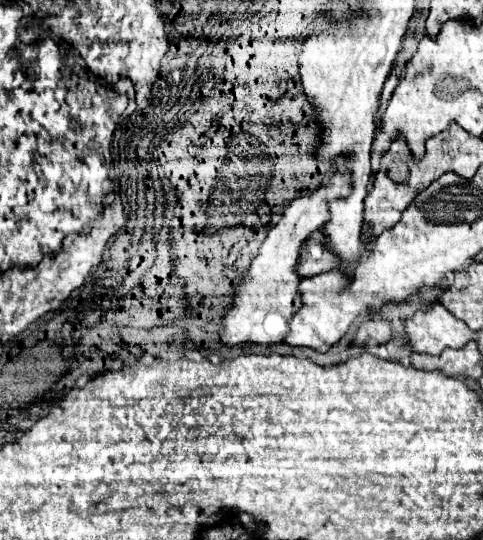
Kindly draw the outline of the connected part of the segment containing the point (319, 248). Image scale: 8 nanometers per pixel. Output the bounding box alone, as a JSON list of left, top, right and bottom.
[300,231,342,277]

